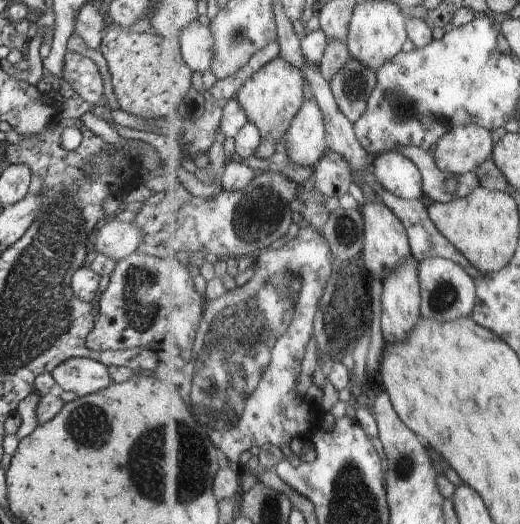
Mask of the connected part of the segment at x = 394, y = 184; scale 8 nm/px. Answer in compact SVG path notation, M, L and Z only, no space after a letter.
M402 151L387 152L374 160L380 182L394 194L408 200L421 199L426 193L423 170Z

